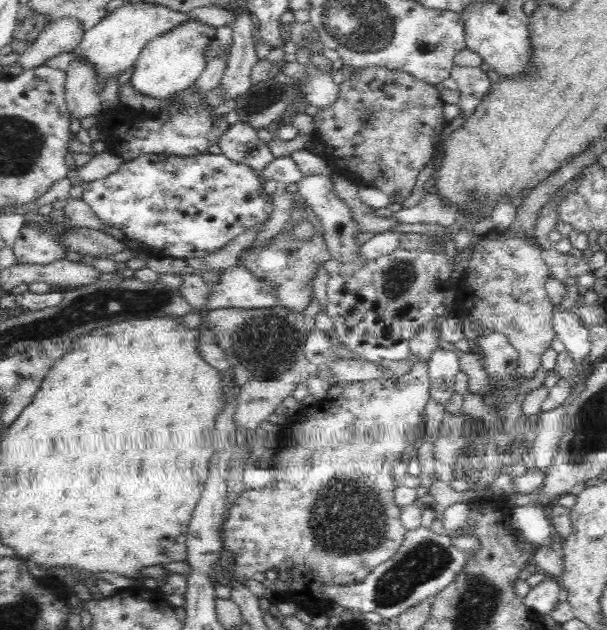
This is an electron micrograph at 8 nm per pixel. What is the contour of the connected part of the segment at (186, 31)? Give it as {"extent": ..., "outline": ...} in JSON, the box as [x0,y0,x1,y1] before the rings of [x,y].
{"extent":[131,16,216,106],"outline":[[[186,16],[186,20],[178,24],[177,28],[155,36],[146,48],[143,48],[134,64],[136,72],[131,73],[132,86],[144,96],[172,100],[170,102],[172,106],[174,96],[182,96],[182,92],[186,92],[190,86],[196,86],[196,80],[204,72],[208,60],[205,58],[205,50],[215,42],[216,31],[215,26]]]}

